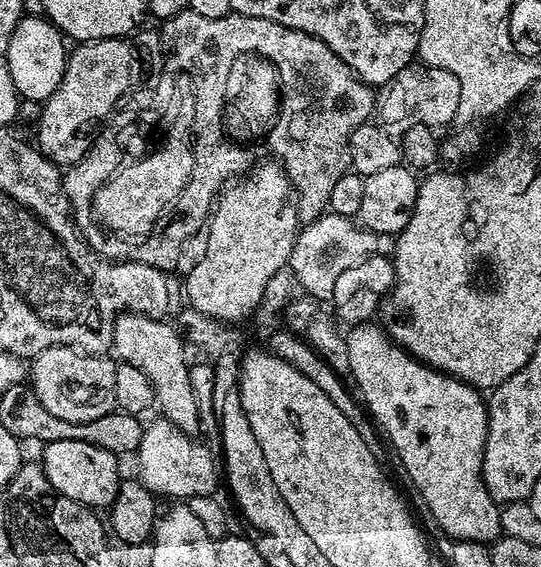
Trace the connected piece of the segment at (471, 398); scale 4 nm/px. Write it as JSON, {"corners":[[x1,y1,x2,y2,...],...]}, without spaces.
{"corners":[[378,323,352,324,345,336,349,347,349,367,353,367,351,381,354,388,357,393,359,388,358,396,366,412,385,434,389,445,395,448,408,479,423,496,432,519,455,541,498,541,501,536,500,506,491,498,483,482,483,452,487,438,487,403,484,394,448,373,441,373,415,360]]}

